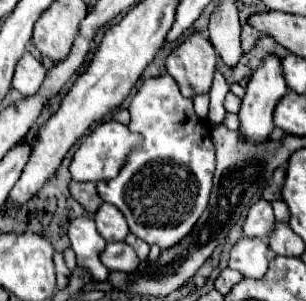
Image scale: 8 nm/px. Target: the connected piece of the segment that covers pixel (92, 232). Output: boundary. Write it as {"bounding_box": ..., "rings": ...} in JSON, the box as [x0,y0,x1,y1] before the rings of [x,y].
{"bounding_box":[69,218,111,282],"rings":[[[77,218],[69,226],[69,240],[71,248],[77,254],[77,266],[91,276],[93,282],[107,282],[111,270],[103,266],[99,260],[99,252],[107,246],[105,240],[99,236],[93,218]]]}

